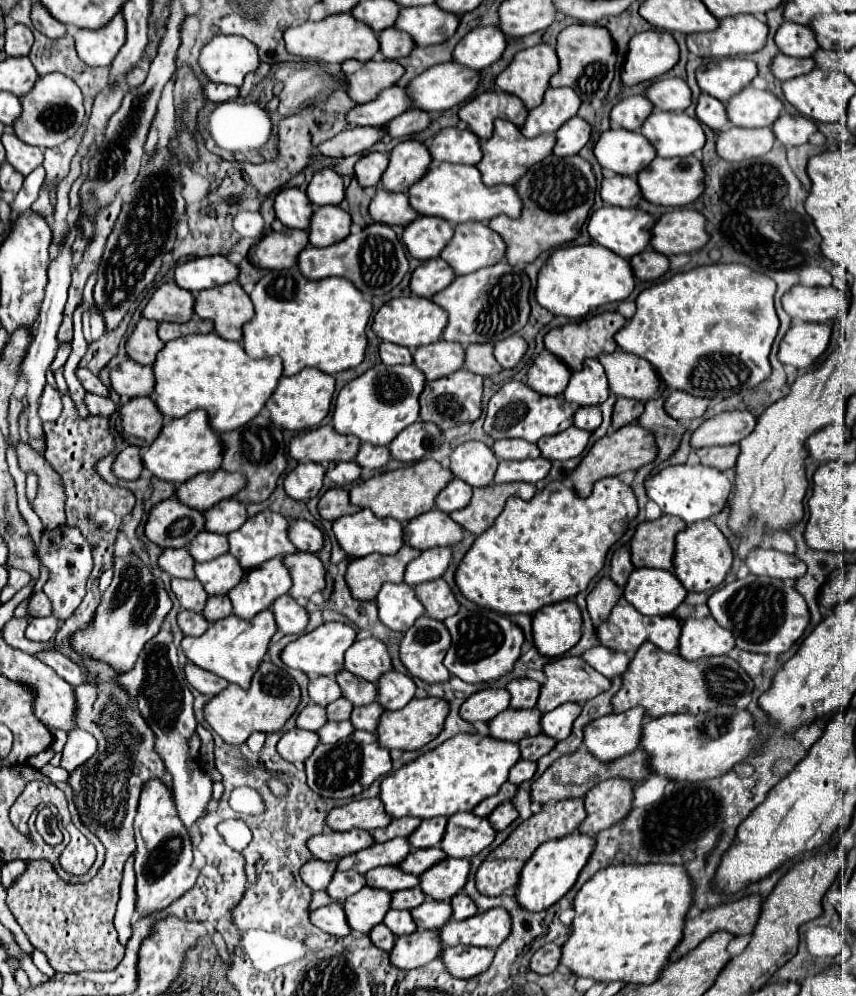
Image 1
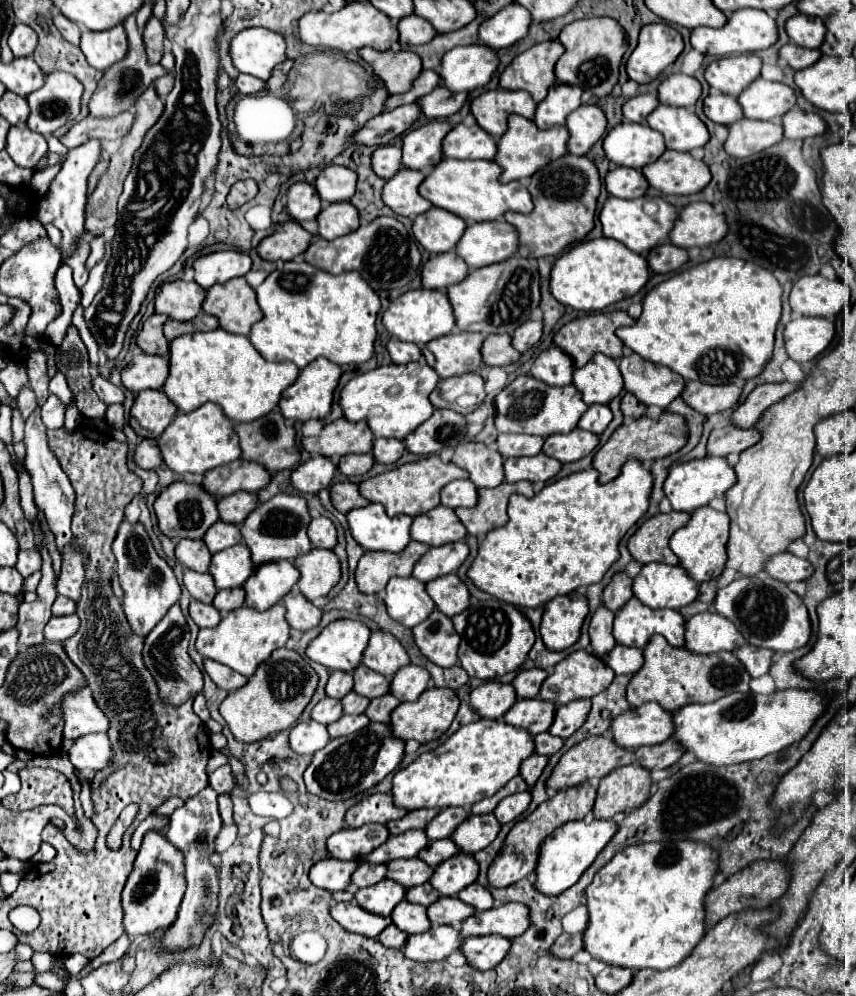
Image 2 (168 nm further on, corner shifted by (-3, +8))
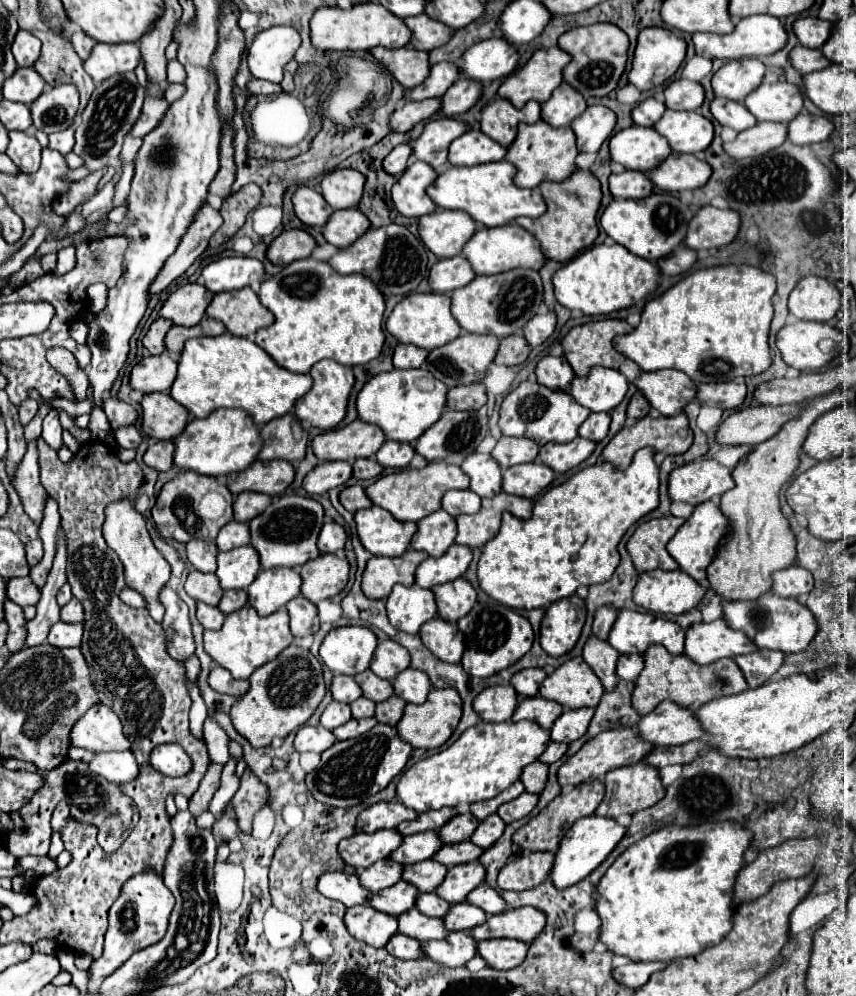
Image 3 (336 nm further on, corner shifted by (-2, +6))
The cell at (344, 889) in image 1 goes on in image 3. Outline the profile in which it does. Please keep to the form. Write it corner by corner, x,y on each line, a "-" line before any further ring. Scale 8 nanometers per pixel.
385,858
369,868
359,872
359,882
369,890
369,892
379,892
383,888
393,886
395,882
401,880
401,864
395,864
393,860

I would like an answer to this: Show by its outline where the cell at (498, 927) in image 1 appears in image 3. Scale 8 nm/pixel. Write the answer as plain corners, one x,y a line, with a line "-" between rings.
521,906
503,910
489,916
483,924
471,930
471,936
479,940
489,938
515,938
521,942
531,942
545,926
545,914
533,906

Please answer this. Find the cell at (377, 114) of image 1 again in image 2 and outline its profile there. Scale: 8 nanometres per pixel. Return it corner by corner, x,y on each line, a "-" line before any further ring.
422,70
420,76
416,78
414,86
404,92
404,94
396,94
396,96
390,96
386,100
386,108
396,108
396,106
402,106
402,104
410,104
410,102
416,102
418,98
426,96
428,92
432,92
436,86
440,84
440,76
436,70

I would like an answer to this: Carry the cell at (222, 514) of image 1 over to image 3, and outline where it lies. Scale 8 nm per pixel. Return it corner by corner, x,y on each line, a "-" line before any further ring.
241,492
233,502
233,520
249,522
269,506
271,498
257,492

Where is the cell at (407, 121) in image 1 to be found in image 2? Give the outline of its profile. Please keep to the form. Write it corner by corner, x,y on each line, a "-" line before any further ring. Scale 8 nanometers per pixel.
438,86
428,96
420,98
418,104
426,118
448,118
462,108
466,98
468,92
448,92
446,86

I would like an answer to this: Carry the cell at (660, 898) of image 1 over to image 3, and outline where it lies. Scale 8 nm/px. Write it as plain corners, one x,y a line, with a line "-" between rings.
707,822
693,828
667,826
629,846
609,866
597,886
599,898
595,910
601,918
599,942
603,942
609,952
627,956
633,962
671,962
715,946
731,930
731,892
749,842
751,832
733,822

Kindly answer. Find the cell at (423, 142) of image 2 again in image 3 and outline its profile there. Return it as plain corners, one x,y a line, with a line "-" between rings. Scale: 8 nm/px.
435,118
425,124
423,134
411,142
413,156
421,162
427,162
435,170
439,170
447,162
449,142
467,132
465,124
455,118

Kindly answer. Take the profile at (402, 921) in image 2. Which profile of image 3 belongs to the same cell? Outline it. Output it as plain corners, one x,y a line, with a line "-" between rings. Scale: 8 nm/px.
411,908
403,914
399,914
397,920
399,920
399,934
411,936
419,942
439,940
439,938
447,936
447,930
443,928
443,920
425,916
417,908

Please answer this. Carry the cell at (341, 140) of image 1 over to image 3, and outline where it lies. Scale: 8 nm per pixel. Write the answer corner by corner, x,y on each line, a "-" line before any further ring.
429,98
421,102
405,102
401,108
397,108
389,118
391,132
405,134
409,132
417,122
431,118
439,110
439,98

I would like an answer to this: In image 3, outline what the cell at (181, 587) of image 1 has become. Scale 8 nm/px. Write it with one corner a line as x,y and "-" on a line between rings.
197,570
189,572
185,580
185,590
197,602
205,602
209,606
217,606
223,594
223,588
219,586
219,580
215,574
203,574

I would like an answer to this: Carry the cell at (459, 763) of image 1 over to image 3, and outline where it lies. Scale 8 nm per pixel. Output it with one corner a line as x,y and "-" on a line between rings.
521,720
521,722
503,722
503,724
491,724
491,722
479,722
471,728
467,728
449,748
419,760
417,764
413,764
397,782
397,798
411,810
415,812
427,812
427,810
439,810
443,806
457,806
459,802
481,802
481,800
489,800
495,798
497,794
501,794
505,788
509,788
513,782
519,780
523,766
535,762
541,752
545,750
549,742
549,732
543,730
539,724
531,722
531,720

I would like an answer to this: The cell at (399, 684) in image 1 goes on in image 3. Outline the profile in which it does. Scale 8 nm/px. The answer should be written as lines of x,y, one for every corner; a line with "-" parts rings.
407,668
393,680
395,694
411,704
423,704
427,700
427,694
431,690
431,682
423,670

